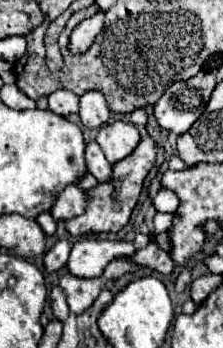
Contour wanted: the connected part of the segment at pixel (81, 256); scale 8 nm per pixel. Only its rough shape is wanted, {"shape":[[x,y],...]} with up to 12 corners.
{"shape":[[80,239],[66,263],[74,277],[100,277],[120,255],[134,255],[126,241]]}

